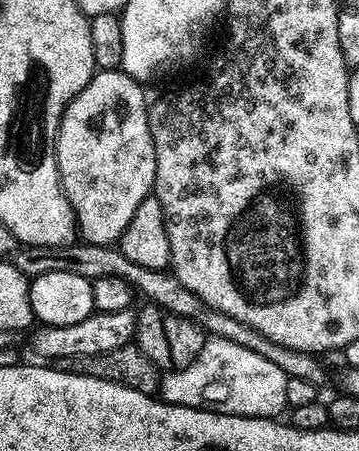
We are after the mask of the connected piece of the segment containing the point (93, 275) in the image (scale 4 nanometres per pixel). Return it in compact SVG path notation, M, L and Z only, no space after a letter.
M76 240L67 243L66 246L23 246L17 258L17 265L19 271L29 280L37 276L45 276L45 272L73 272L73 276L85 276L92 280L105 275L119 275L138 293L140 290L147 297L144 299L150 300L168 313L185 316L199 323L208 335L233 340L233 344L241 344L241 348L249 348L249 352L257 352L257 356L265 356L265 360L277 364L277 368L281 368L281 372L285 372L288 378L322 383L323 370L319 367L320 359L316 355L285 348L285 344L277 344L269 340L269 336L261 336L261 332L249 328L247 324L241 324L239 320L233 320L231 316L225 316L223 312L209 308L196 294L189 292L189 288L185 288L185 284L181 284L181 280L177 280L174 273L167 270L141 268L141 264L133 264L129 256L119 251L118 245L102 246Z

